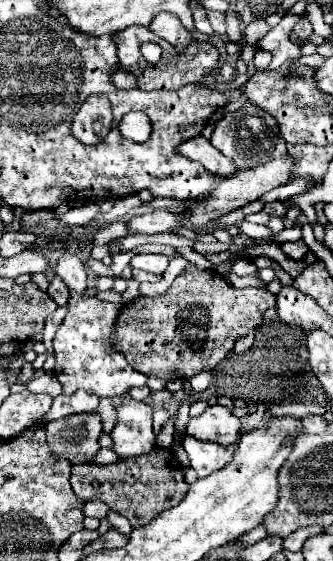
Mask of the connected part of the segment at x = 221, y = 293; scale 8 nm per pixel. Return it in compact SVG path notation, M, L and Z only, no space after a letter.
M187 262L185 270L175 278L165 296L159 298L139 296L121 308L117 322L113 326L113 336L107 346L121 352L127 358L127 362L145 376L155 376L161 380L191 378L201 370L215 368L231 352L235 340L239 340L243 334L247 334L247 330L263 322L263 312L273 304L275 296L267 290L235 288L219 272L203 270L197 264Z

